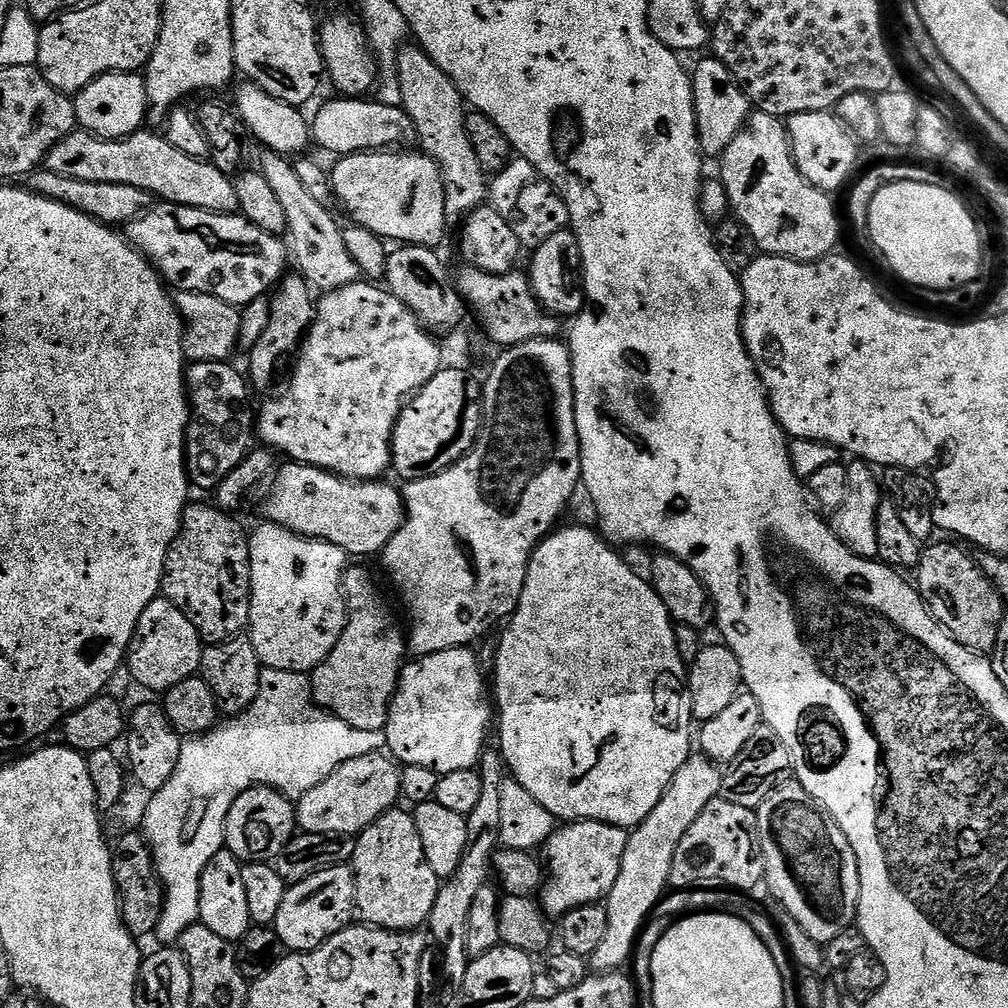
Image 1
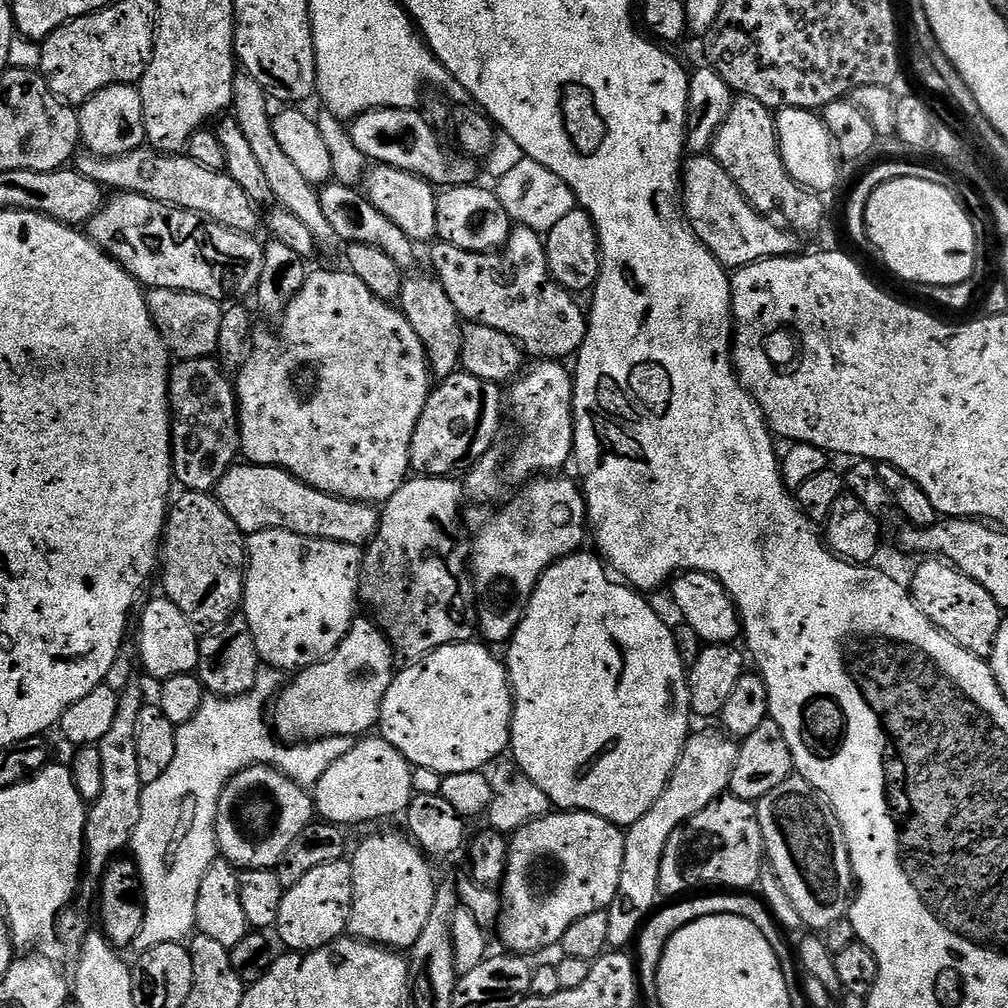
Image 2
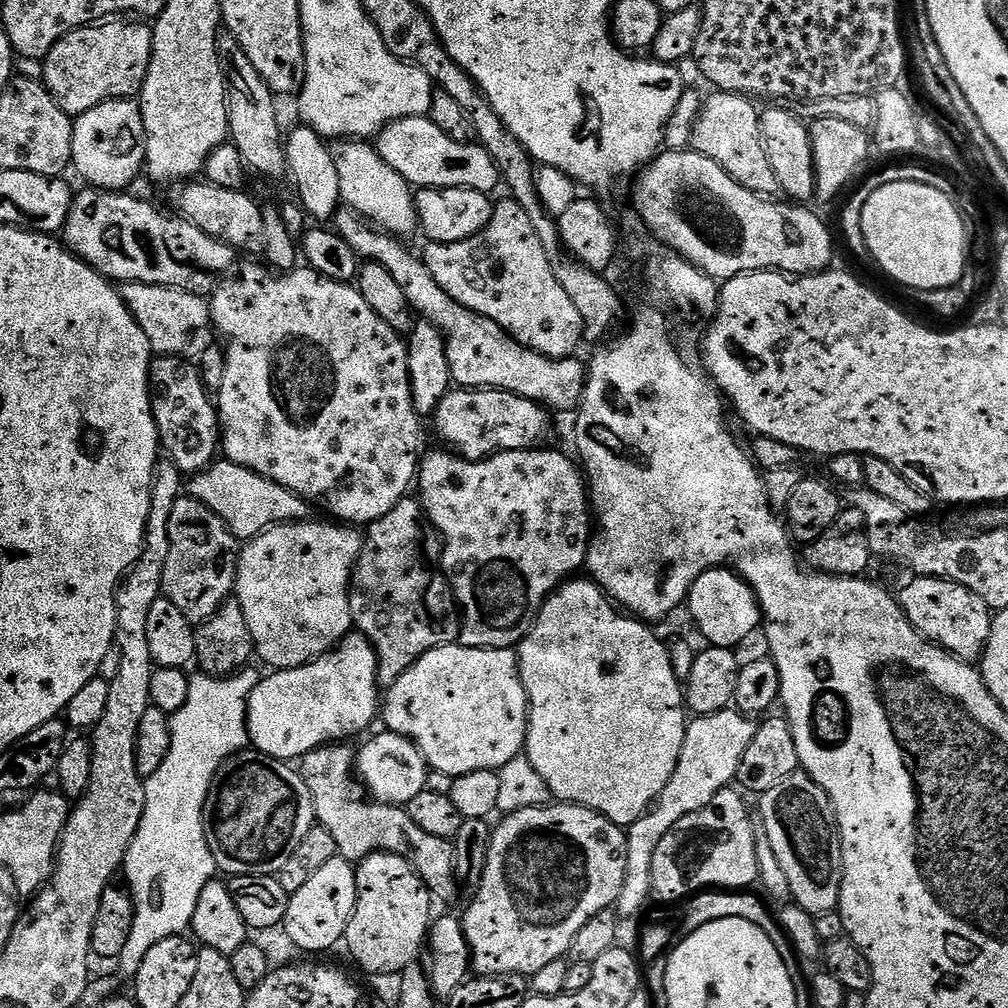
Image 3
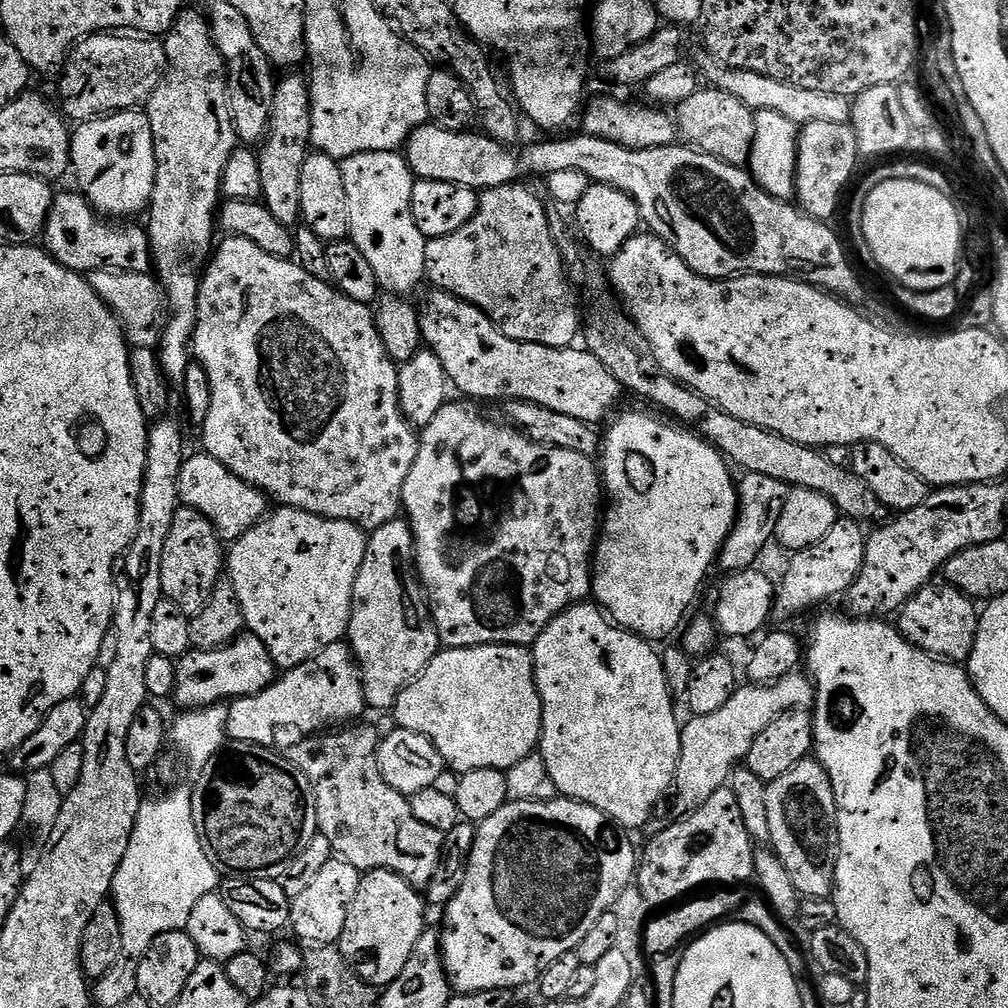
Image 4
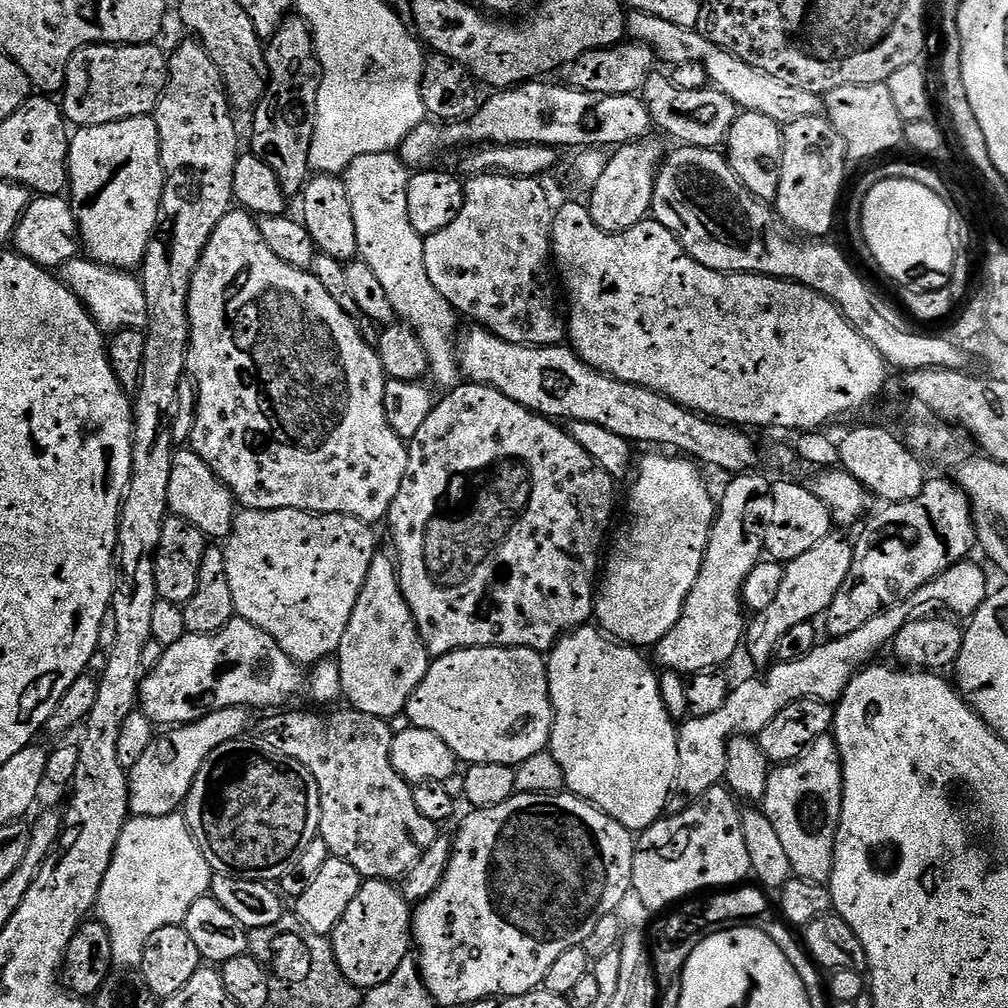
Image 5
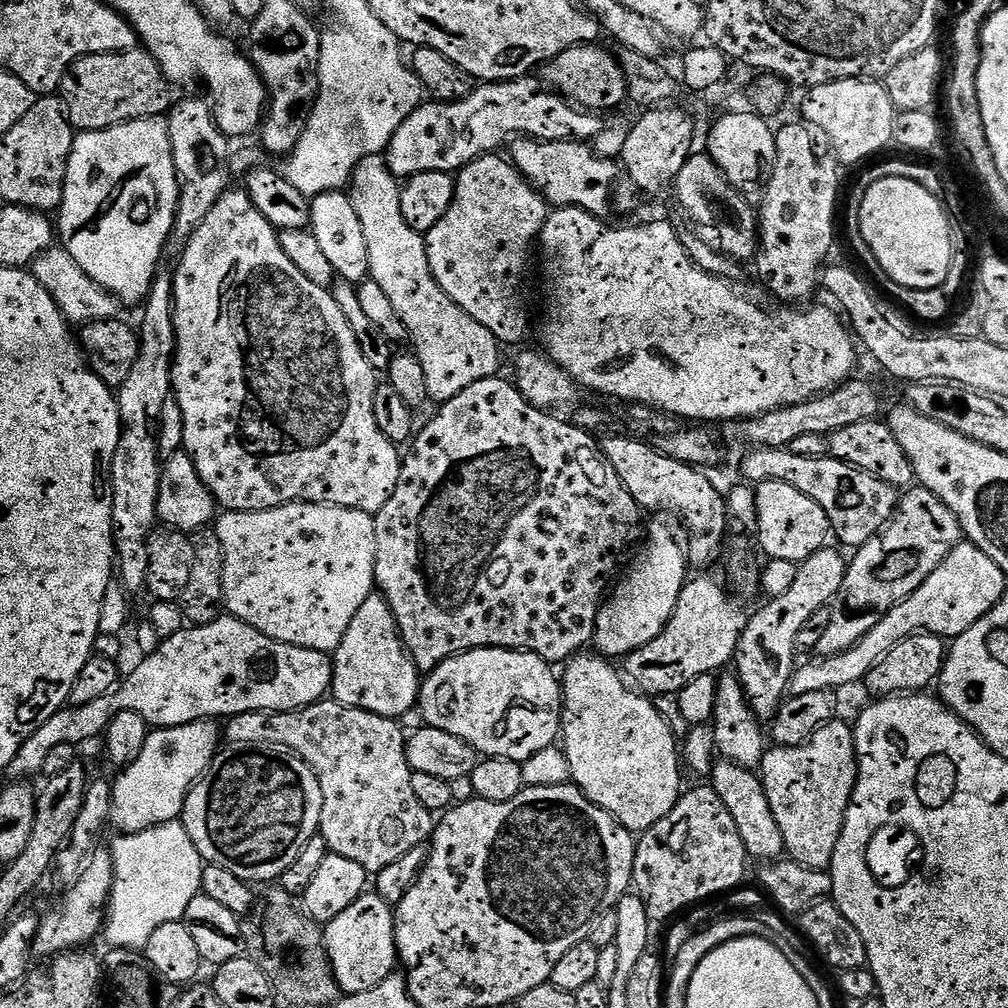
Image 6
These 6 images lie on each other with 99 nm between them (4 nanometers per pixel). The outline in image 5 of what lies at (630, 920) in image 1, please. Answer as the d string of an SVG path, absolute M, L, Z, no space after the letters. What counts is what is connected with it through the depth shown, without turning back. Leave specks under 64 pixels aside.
M896 604L893 608L888 608L882 614L870 618L870 622L865 622L860 629L854 630L854 634L846 634L835 638L828 638L817 643L806 658L798 658L798 662L776 662L767 669L764 680L744 680L740 685L733 687L729 691L726 702L722 710L717 710L714 714L705 716L692 716L679 725L676 737L678 738L678 774L676 783L679 791L684 791L688 798L699 798L706 794L706 790L717 787L724 779L726 770L726 746L735 736L755 737L786 706L790 706L799 700L821 700L827 704L835 705L841 694L846 690L848 683L854 679L861 668L871 665L877 659L876 656L883 648L887 649L892 640L902 630L902 626L910 619L910 612L907 612L904 604Z

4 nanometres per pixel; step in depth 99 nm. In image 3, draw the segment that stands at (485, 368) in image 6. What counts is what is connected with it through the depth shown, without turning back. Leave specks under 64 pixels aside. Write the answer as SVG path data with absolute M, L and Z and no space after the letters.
M337 139L331 149L334 166L338 166L340 198L351 211L393 236L408 238L412 231L417 231L414 189L390 162L386 162L386 158L382 158L382 154L378 154L375 146L363 139Z

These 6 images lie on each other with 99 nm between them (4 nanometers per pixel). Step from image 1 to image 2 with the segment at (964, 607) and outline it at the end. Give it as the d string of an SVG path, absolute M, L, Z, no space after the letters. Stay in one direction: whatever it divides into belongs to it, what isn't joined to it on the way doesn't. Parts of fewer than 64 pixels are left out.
M924 558L916 568L916 577L910 583L912 600L920 607L920 613L935 628L940 628L958 646L970 650L976 656L991 657L992 647L996 645L1002 609L978 582L966 578L958 569L952 567L947 560Z

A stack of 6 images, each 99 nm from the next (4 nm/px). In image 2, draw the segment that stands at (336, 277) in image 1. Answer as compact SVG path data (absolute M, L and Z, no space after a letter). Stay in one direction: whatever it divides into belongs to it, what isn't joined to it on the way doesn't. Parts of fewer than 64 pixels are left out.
M251 78L237 79L236 85L232 87L231 111L238 126L242 126L242 134L246 134L246 143L250 146L254 159L261 164L266 174L266 182L274 190L276 204L294 214L294 218L299 218L309 228L310 234L314 234L317 245L335 245L337 238L330 222L326 222L326 214L322 214L317 185L306 182L306 178L302 178L302 173L295 168L294 162L290 162L290 158L283 152L282 146L278 146L278 138L274 138L272 126L274 116L271 111L268 113L268 104L270 105L270 97L262 86L258 86L258 82Z

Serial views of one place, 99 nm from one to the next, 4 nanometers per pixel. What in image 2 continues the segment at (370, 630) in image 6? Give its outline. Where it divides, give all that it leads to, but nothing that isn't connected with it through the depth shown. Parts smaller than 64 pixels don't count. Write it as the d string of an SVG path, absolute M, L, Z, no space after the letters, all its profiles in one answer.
M409 478L404 485L382 506L380 515L380 529L376 532L374 539L369 542L362 552L362 563L360 565L360 595L359 603L369 608L371 619L377 628L383 632L392 651L397 657L400 656L404 662L420 660L423 656L429 656L434 650L438 650L447 644L462 644L471 641L478 632L478 597L476 585L470 575L470 536L464 533L460 525L460 484L456 478Z

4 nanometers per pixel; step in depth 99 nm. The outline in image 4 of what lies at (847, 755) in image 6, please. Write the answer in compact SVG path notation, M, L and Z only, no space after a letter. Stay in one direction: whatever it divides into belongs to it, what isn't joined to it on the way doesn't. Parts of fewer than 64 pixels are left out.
M819 760L798 762L782 778L771 781L766 790L766 811L770 817L770 848L786 866L790 882L801 897L827 900L832 895L836 855L840 849L836 825L836 799L830 778Z

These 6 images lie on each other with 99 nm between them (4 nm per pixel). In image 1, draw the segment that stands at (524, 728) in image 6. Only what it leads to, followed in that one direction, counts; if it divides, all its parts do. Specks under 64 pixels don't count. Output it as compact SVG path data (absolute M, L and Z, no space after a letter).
M471 647L442 650L438 654L422 656L405 663L400 673L400 681L396 683L396 693L392 695L392 705L388 707L388 720L384 723L382 729L388 739L387 751L391 753L401 765L426 766L426 770L434 770L439 777L450 774L454 770L466 770L467 768L476 768L477 765L479 765L480 755L486 750L487 744L484 743L488 740L488 727L490 727L491 724L493 727L494 724L494 704L490 699L489 685L488 688L484 685L484 672L480 669L480 660L472 651L473 649Z

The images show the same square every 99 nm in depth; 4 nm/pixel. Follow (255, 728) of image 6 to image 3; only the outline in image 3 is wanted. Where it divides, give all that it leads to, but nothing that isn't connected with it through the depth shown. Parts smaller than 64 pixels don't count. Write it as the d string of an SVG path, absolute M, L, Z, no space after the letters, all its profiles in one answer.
M333 742L327 746L321 746L313 752L306 753L298 764L300 777L304 779L306 790L310 790L312 795L312 805L316 811L319 827L330 830L338 855L344 860L353 862L373 856L375 852L389 852L400 856L406 862L410 862L410 866L414 866L414 870L422 878L422 882L439 903L440 900L444 904L454 903L458 885L456 882L456 849L453 841L434 838L430 834L426 834L426 830L422 830L422 826L418 826L418 822L414 822L414 818L410 818L410 814L403 807L382 804L369 798L361 781L354 775L356 752L348 747L349 745L344 742Z

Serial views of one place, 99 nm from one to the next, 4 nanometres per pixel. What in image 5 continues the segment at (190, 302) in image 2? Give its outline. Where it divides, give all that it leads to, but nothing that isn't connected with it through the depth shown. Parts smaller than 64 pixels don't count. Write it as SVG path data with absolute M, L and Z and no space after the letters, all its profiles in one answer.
M79 255L63 264L58 270L58 276L79 298L82 306L104 333L115 334L126 330L138 332L147 329L146 294L140 285L139 275L128 270L107 268L105 264L97 264L95 260Z

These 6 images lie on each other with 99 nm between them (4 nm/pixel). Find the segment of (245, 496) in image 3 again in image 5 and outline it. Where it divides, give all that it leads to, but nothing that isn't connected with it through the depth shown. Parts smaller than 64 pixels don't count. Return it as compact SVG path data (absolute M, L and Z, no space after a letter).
M176 450L172 453L170 466L170 486L166 498L168 510L171 515L190 522L190 526L198 526L205 538L214 539L216 542L227 541L232 535L232 527L236 521L238 505L232 497L232 491L217 478L214 470L198 458L198 454L191 450Z

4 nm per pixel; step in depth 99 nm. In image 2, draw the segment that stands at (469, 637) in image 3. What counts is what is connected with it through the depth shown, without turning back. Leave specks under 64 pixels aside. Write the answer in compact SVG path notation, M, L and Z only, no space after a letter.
M537 478L527 486L520 489L511 500L507 501L493 516L488 516L476 528L476 536L474 532L474 539L470 544L470 575L476 585L476 595L478 597L478 632L481 637L489 645L497 646L503 645L505 642L511 640L513 634L516 632L516 627L522 622L524 611L528 608L530 598L534 594L534 590L538 586L538 582L542 578L542 574L547 570L551 564L557 564L564 556L572 556L575 552L581 551L584 540L584 532L586 536L586 505L584 502L583 491L578 487L577 481L572 480L556 480L560 478Z

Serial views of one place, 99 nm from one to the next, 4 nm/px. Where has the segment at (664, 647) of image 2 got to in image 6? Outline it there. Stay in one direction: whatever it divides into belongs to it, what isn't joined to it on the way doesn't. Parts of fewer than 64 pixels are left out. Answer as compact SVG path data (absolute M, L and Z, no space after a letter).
M577 654L573 656L571 660L567 661L566 667L563 669L565 672L562 672L562 747L566 758L570 762L571 783L580 789L581 794L590 803L597 804L602 810L606 810L619 824L627 828L629 832L642 834L650 826L662 822L662 818L666 818L666 814L670 814L670 810L674 810L674 806L681 798L680 772L682 773L682 752L678 747L678 741L674 734L671 733L670 726L663 720L662 714L655 709L653 701L645 693L637 690L635 687L629 686L622 675L621 669L617 665L615 668L612 665L615 663L611 659L599 654L588 655Z

